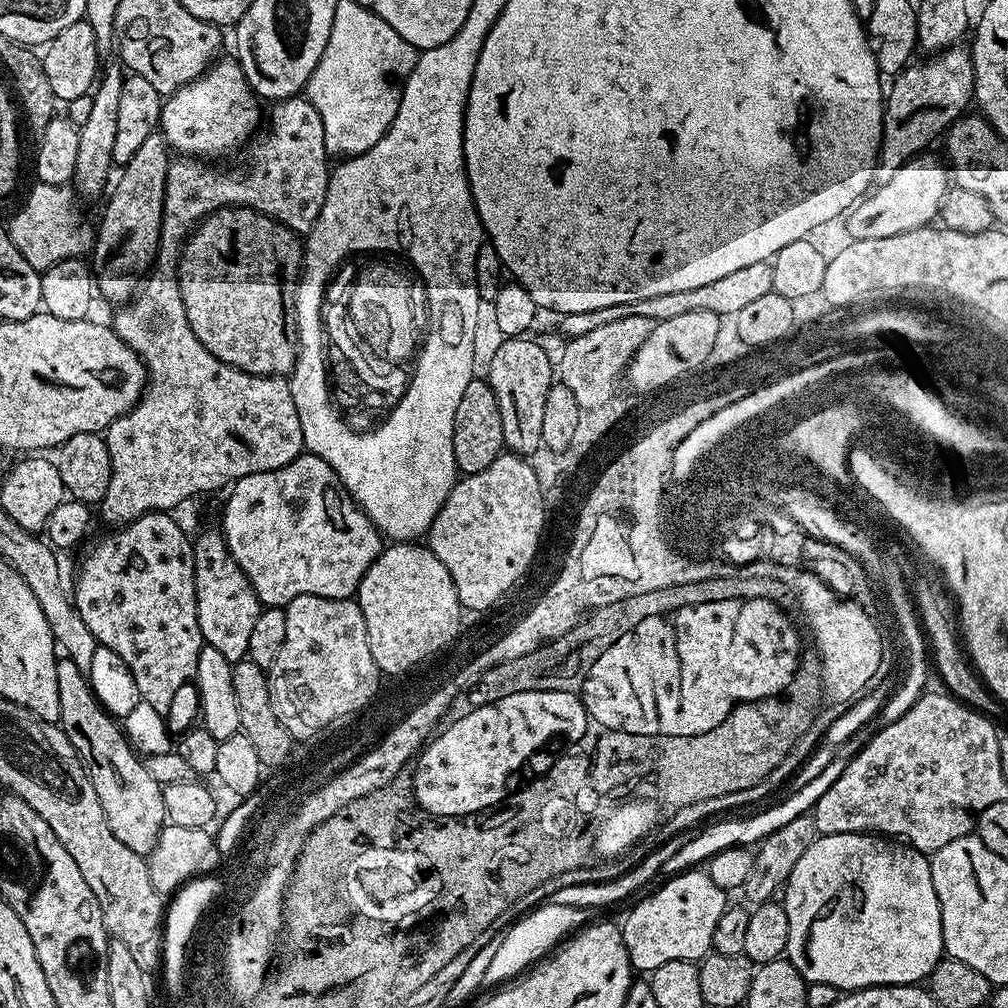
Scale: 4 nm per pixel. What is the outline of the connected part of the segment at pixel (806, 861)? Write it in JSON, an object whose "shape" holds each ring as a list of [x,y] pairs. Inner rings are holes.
{"shape":[[[847,832],[846,834],[817,835],[816,841],[798,858],[798,866],[788,875],[788,882],[782,892],[782,903],[786,910],[786,918],[790,922],[788,935],[788,951],[786,958],[802,974],[808,984],[826,982],[830,986],[841,990],[855,990],[857,988],[877,988],[883,984],[914,984],[919,985],[927,981],[934,966],[945,955],[944,939],[942,938],[942,914],[938,906],[938,894],[934,894],[932,881],[932,865],[929,857],[913,848],[907,842],[896,838],[885,838],[879,834],[866,832]]]}

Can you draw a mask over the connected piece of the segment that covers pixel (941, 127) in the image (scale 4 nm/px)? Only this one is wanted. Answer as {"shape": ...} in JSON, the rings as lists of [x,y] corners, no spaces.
{"shape":[[[964,46],[945,48],[939,54],[932,54],[929,60],[921,64],[909,63],[908,67],[891,81],[892,89],[887,89],[884,102],[884,137],[880,140],[880,155],[876,165],[874,177],[877,185],[890,182],[894,174],[904,164],[909,163],[932,139],[943,137],[948,131],[948,125],[960,119],[964,108],[974,100],[976,83],[974,82],[974,70],[969,49]]]}

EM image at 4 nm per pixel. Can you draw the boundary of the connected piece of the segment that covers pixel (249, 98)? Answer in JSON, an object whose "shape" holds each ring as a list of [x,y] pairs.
{"shape":[[[235,58],[224,59],[217,59],[212,67],[206,69],[197,80],[191,80],[189,84],[179,88],[177,92],[172,93],[161,103],[159,131],[169,149],[181,157],[216,158],[212,156],[228,156],[235,148],[242,147],[244,143],[247,145],[257,135],[256,127],[260,124],[261,101],[253,92],[252,87],[248,85],[248,79],[242,70],[240,61]]]}

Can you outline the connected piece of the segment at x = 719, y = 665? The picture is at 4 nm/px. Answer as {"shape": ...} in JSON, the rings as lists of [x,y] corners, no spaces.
{"shape":[[[750,598],[745,605],[731,609],[726,603],[709,604],[708,607],[698,609],[689,608],[688,611],[680,611],[676,616],[670,616],[667,620],[653,619],[647,623],[640,624],[638,628],[629,636],[624,636],[620,643],[612,649],[612,652],[605,653],[604,659],[596,664],[592,669],[592,676],[584,675],[584,686],[582,689],[582,699],[584,709],[589,716],[598,718],[602,726],[616,728],[619,732],[629,732],[630,734],[640,734],[641,736],[662,736],[665,733],[675,733],[677,736],[686,736],[689,732],[700,732],[701,728],[710,728],[716,718],[726,712],[726,704],[734,700],[730,706],[740,703],[740,694],[749,696],[753,702],[767,702],[779,697],[791,685],[792,679],[796,676],[796,669],[802,663],[800,657],[800,636],[796,633],[796,628],[788,624],[788,616],[780,609],[781,605],[774,600],[766,598]]]}

